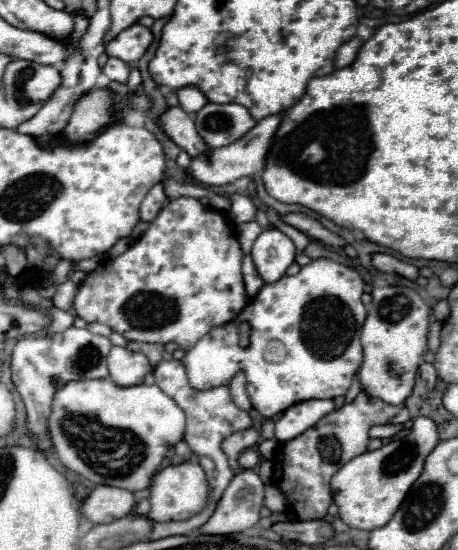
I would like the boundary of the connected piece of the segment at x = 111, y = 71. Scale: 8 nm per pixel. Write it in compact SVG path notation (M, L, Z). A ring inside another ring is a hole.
M109 58L109 60L107 60L107 64L103 66L103 74L105 74L105 76L109 76L111 80L115 80L115 82L127 82L129 66L127 66L123 60Z

